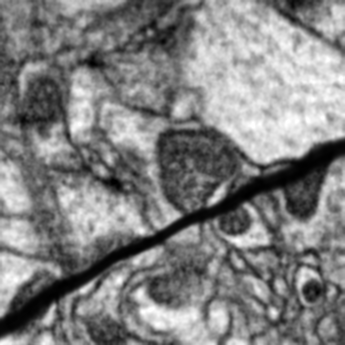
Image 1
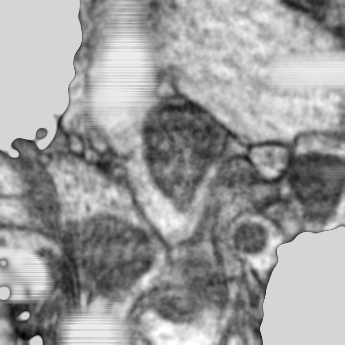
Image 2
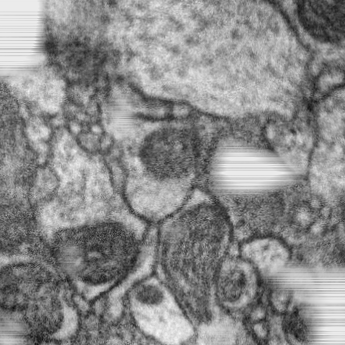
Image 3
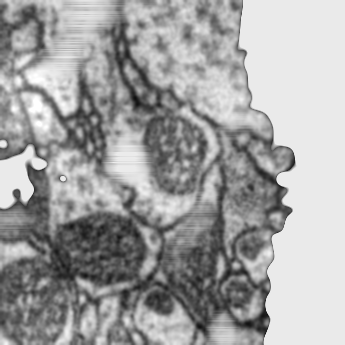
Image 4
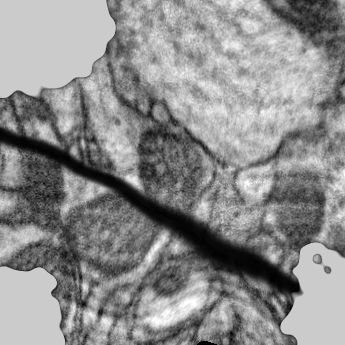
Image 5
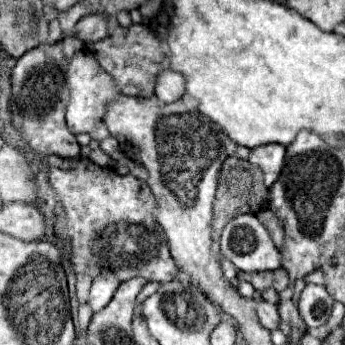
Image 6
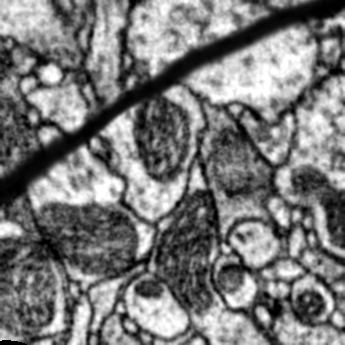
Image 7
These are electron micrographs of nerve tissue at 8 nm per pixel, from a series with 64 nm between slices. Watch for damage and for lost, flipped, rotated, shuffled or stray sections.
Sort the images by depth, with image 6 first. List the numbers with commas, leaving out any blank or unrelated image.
6, 1, 2, 5, 4, 7, 3

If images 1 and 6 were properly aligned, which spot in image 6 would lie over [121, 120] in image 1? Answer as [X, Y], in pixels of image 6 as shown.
[118, 108]

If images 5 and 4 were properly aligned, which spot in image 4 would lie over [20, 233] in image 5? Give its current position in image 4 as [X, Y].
[12, 249]

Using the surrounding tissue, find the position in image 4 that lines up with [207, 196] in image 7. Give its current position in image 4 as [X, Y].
[215, 211]

